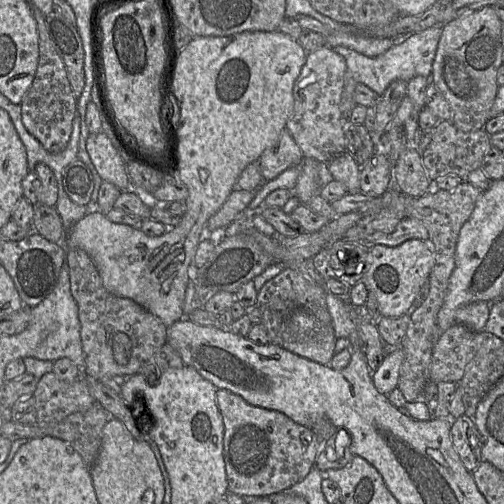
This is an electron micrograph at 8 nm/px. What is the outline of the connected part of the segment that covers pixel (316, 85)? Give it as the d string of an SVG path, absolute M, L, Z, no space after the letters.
M324 46L308 56L293 86L294 108L286 123L304 157L327 163L346 151L346 137L343 130L344 119L340 102L347 71L345 59L333 48Z

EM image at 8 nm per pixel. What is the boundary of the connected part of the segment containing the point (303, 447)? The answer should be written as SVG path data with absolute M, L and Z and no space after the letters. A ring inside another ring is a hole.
M226 389L216 390L216 402L224 424L223 457L228 493L245 499L284 492L302 481L315 465L318 438L285 414L253 406Z

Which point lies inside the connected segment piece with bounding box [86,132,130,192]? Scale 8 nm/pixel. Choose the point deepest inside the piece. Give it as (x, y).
(108, 162)

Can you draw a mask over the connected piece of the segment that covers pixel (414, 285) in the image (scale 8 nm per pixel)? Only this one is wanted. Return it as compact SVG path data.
M410 239L396 247L375 245L370 248L361 281L368 291L375 293L382 316L400 317L408 313L428 282L433 267L434 254L427 241Z

